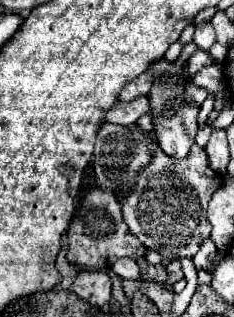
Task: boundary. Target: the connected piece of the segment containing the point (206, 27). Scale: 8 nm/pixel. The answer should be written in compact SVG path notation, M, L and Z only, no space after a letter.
M201 22L201 24L197 24L193 42L195 42L199 48L209 50L209 48L215 44L215 40L217 40L217 38L215 38L215 28L211 26L211 22Z

